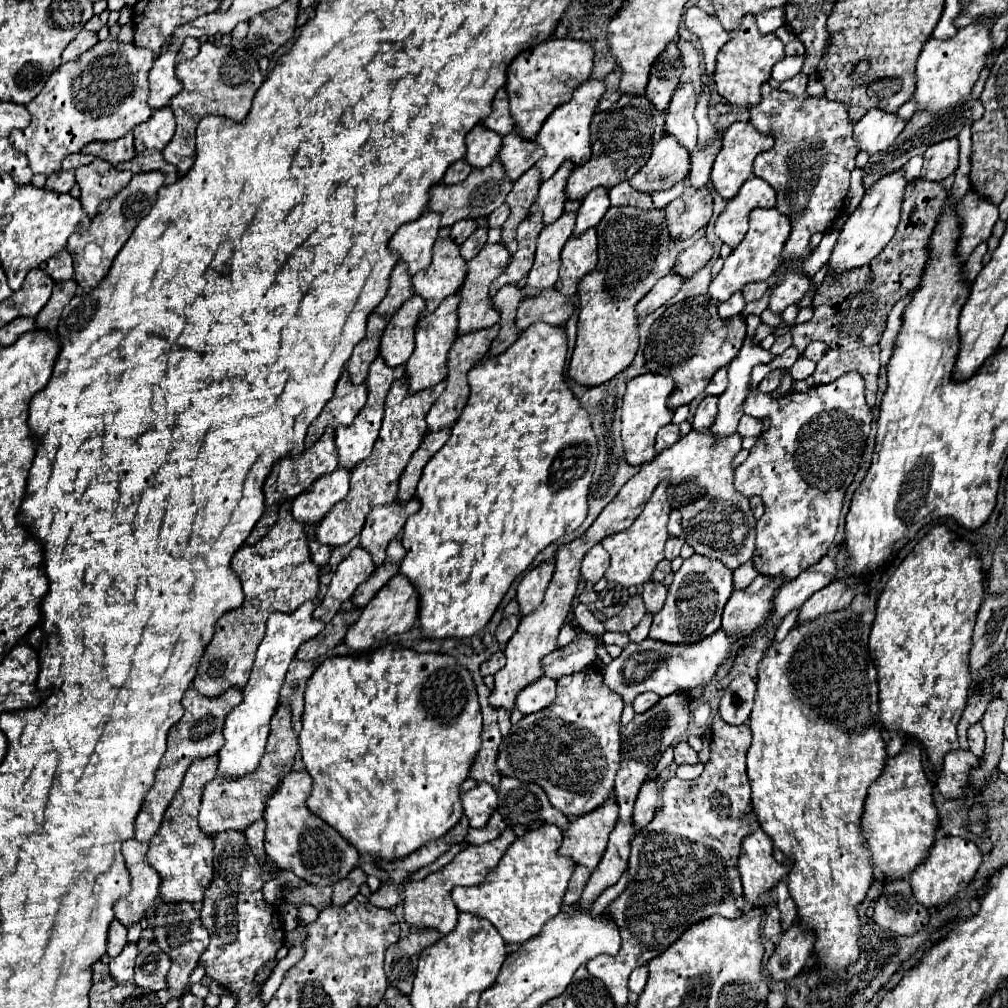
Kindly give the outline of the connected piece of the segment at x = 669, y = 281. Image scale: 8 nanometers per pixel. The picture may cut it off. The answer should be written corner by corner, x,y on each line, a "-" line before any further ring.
668,274
664,278
660,278
656,282
656,286
638,302
638,306
636,306
638,316
644,318
644,316
652,314
654,310
658,310
662,304
666,304
680,290
682,282
684,282
684,278
680,278
678,274

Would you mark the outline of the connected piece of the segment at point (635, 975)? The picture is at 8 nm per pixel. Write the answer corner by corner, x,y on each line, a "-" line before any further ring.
638,966
638,970
634,970
630,976
630,990
634,994
640,994
646,986
646,980
648,980
648,966

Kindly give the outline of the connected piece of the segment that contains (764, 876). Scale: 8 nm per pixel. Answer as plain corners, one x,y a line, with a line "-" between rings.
760,828
742,840
738,870
748,902
754,902
760,894
774,888
788,874
788,868
774,860
772,840

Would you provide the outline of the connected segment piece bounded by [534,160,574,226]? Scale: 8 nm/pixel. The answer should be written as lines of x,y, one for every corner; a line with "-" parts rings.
566,160
558,168
554,178
544,180
542,186
540,186
534,210
544,214
542,220
544,220
546,226
556,222
560,218
560,214
564,212
564,204
566,204
566,192
564,190
566,190
566,182
568,182
568,176
570,176
572,170
574,170
574,162

